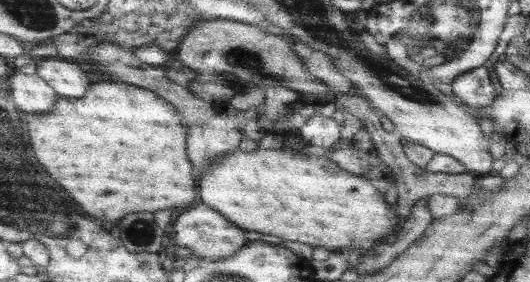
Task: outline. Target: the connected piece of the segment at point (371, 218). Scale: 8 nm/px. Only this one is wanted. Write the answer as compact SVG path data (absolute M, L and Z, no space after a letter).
M241 145L239 149L209 163L209 167L201 173L199 195L203 195L203 203L207 207L219 211L219 215L231 219L247 233L257 231L277 235L285 241L299 241L313 247L325 247L329 251L347 251L351 245L359 245L361 253L365 253L377 245L377 241L387 239L399 225L397 211L389 209L383 193L369 179L345 171L331 157L307 155L303 149L259 149L255 145Z

